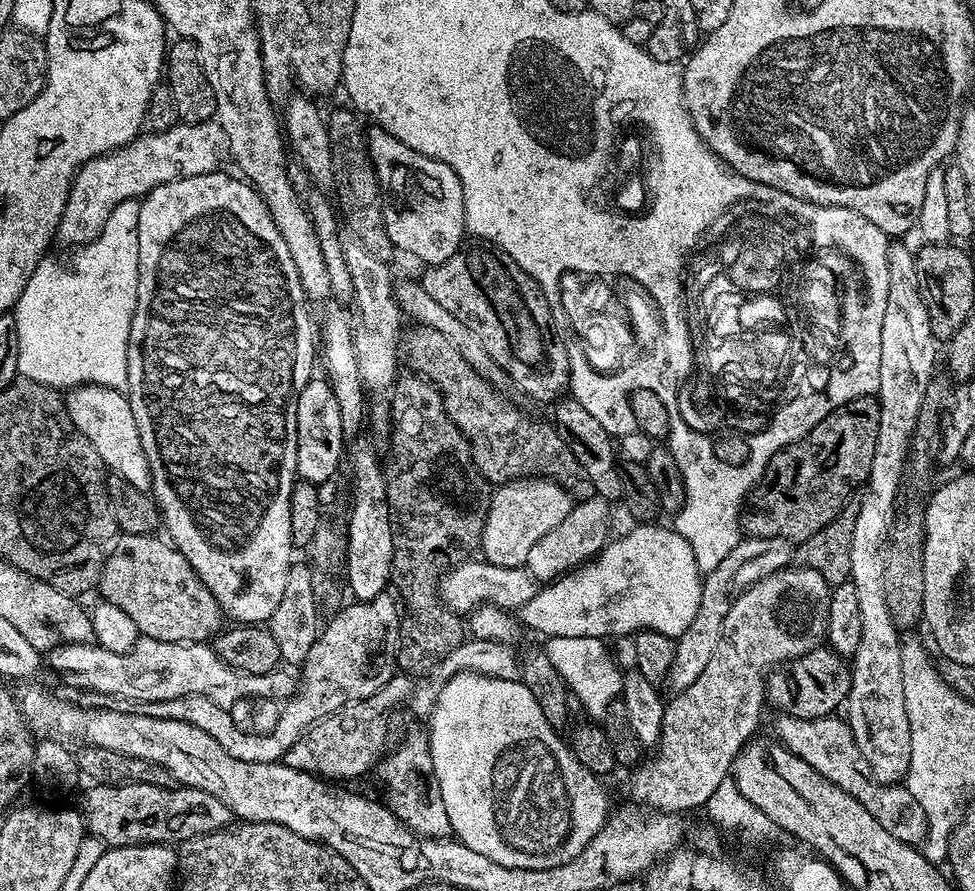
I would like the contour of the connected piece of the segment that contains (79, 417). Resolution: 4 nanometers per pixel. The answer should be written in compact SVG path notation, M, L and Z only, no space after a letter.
M82 384L67 393L66 407L74 426L90 438L94 450L100 456L100 463L111 473L121 476L139 492L147 493L152 486L152 475L142 450L142 438L134 422L134 410L130 410L127 395L119 388L103 388L100 384Z

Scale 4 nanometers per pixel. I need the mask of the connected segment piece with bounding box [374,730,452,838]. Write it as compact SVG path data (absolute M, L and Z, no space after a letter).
M427 731L412 732L396 749L389 751L376 764L375 774L380 775L380 780L384 783L384 796L386 807L388 807L407 828L416 833L417 836L425 838L444 838L452 832L450 818L446 818L446 802L442 802L442 790L438 786L438 778L434 774L434 758L428 745Z

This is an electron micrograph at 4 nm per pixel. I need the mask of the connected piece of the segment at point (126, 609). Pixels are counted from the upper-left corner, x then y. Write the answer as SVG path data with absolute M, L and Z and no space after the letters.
M121 535L111 545L98 592L122 614L130 614L137 633L162 642L203 644L221 631L220 603L198 578L183 554L159 535Z

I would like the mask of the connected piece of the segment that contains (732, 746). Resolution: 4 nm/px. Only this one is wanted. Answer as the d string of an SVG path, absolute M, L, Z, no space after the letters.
M789 566L783 568L781 572L770 574L766 578L762 578L754 586L747 588L740 597L734 602L734 606L730 606L730 614L726 614L726 622L722 630L722 638L718 642L718 650L714 650L714 655L710 657L710 662L706 666L706 670L702 670L702 674L698 674L698 679L690 682L690 686L686 686L686 690L675 693L671 699L664 705L664 717L662 718L662 734L660 742L654 749L656 757L653 760L645 759L643 763L635 769L636 772L632 776L632 796L637 805L643 806L648 810L657 812L666 812L669 814L681 814L680 812L688 812L691 808L703 809L710 794L721 785L722 780L730 775L732 771L732 763L736 761L736 755L740 753L741 748L753 739L752 736L756 732L756 727L760 724L760 711L766 708L765 699L765 681L769 673L773 670L787 665L789 662L796 660L802 655L808 655L814 649L821 647L825 643L828 635L828 607L830 606L830 584L825 580L822 574L818 574L814 568L805 568L803 566Z

